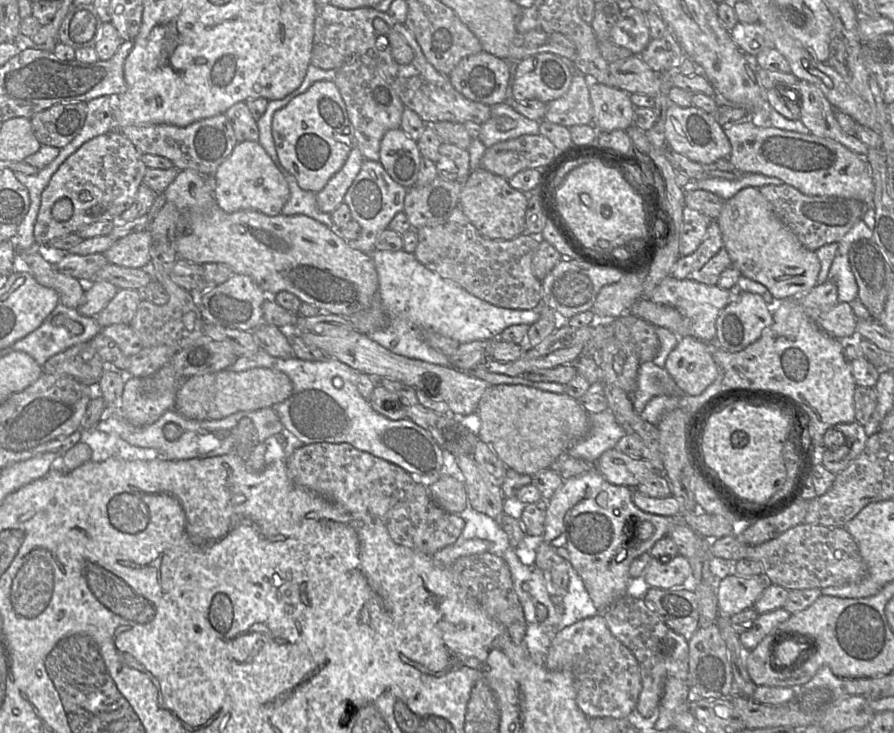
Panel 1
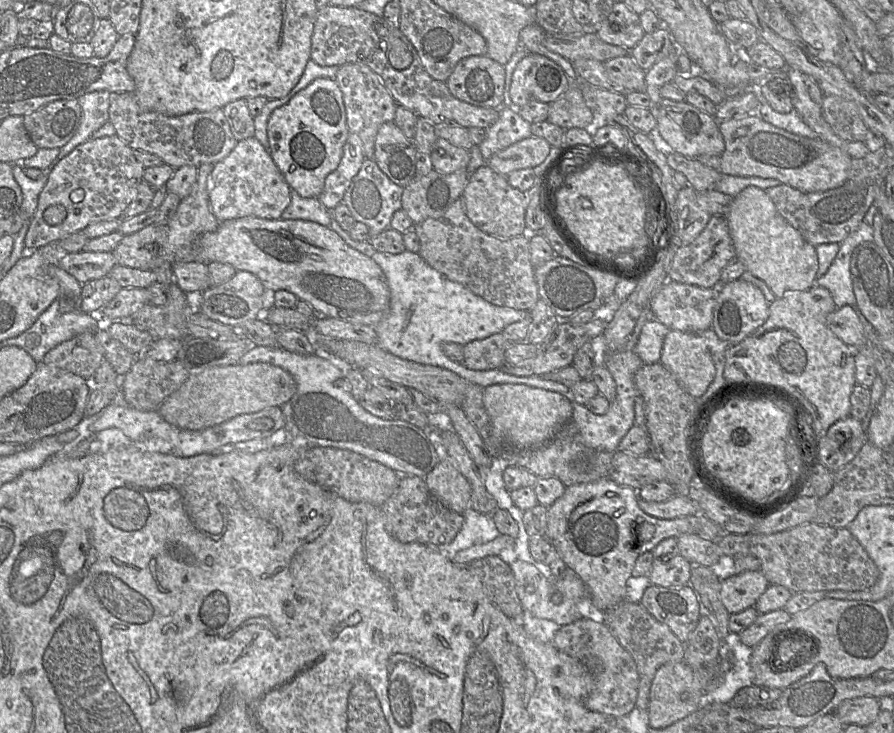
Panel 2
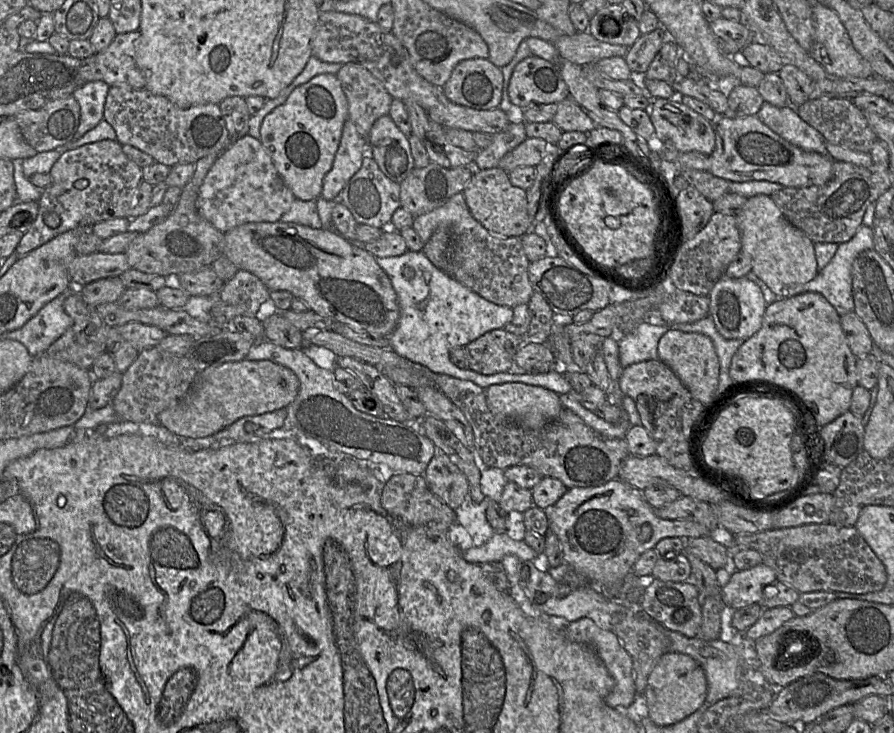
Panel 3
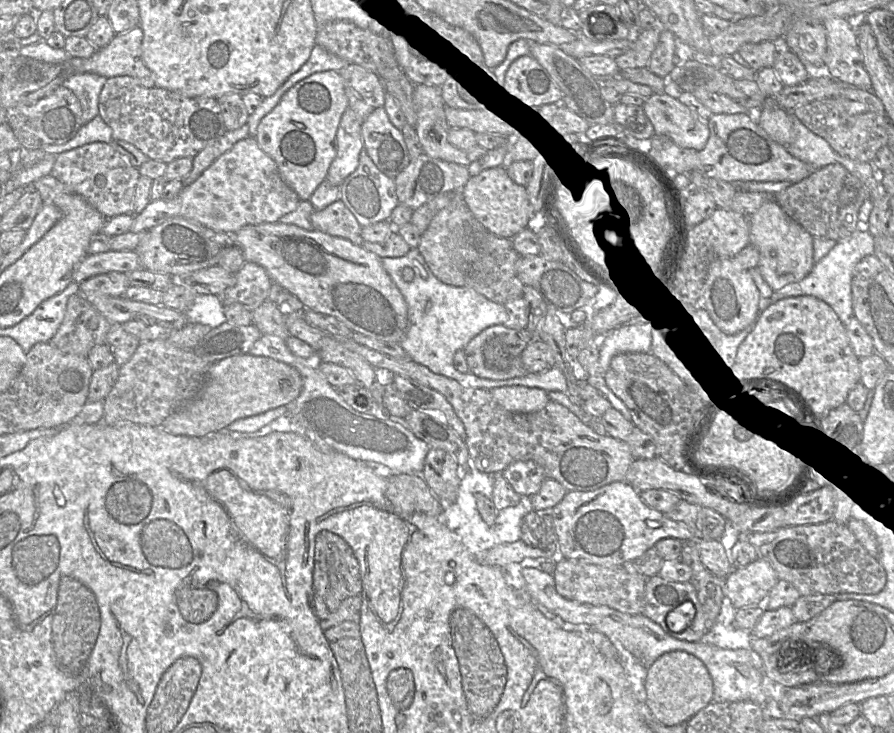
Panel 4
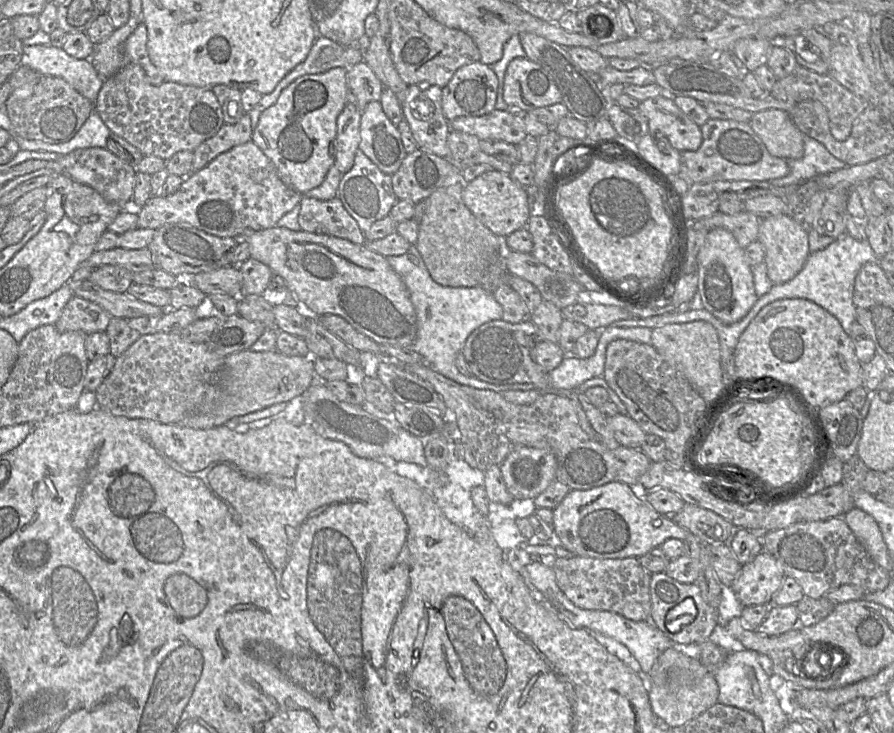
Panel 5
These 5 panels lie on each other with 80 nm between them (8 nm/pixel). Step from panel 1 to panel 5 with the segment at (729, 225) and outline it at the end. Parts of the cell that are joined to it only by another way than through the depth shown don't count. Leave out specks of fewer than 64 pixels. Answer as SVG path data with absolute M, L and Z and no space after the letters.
M786 214L761 219L757 240L763 245L767 276L774 285L783 284L794 278L810 254L808 232Z

